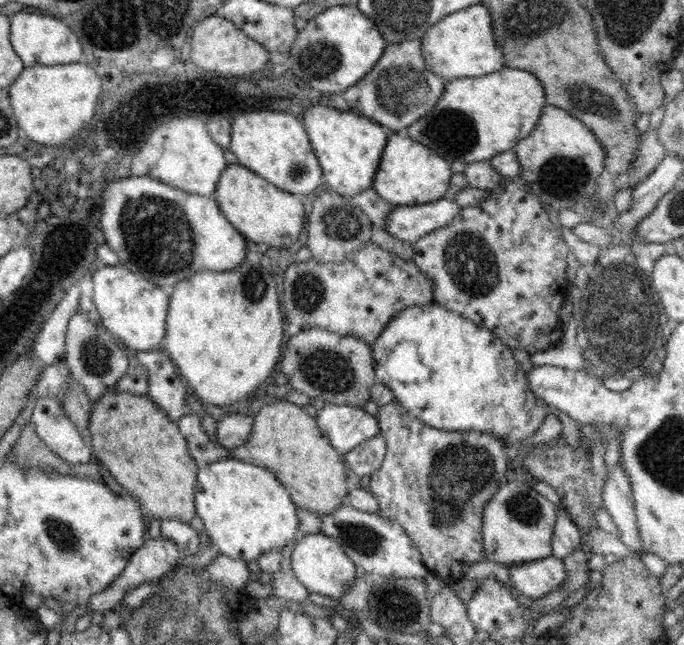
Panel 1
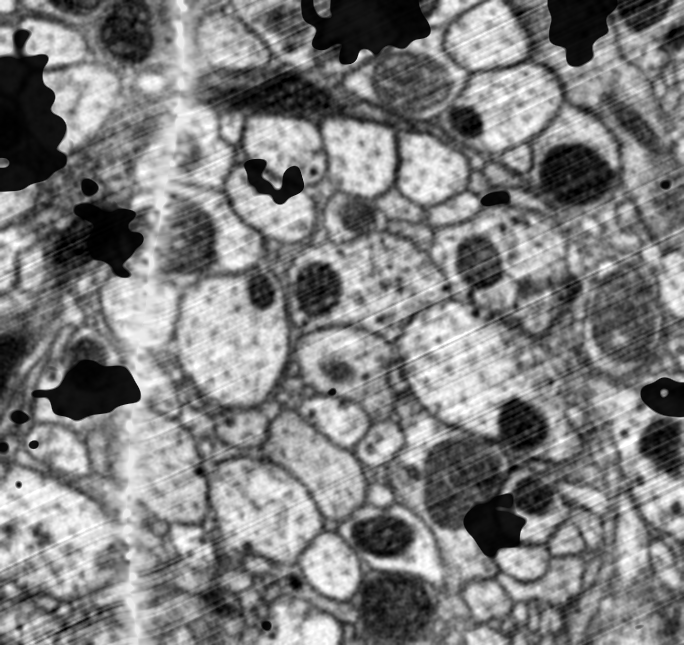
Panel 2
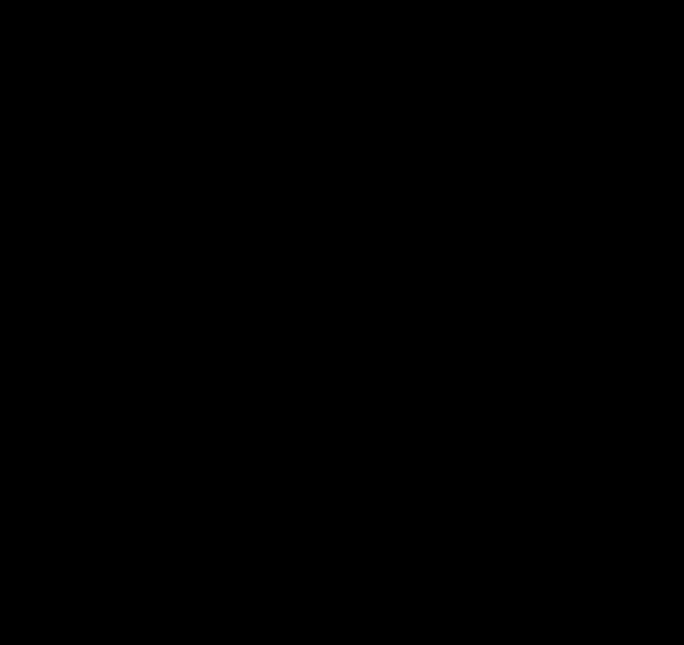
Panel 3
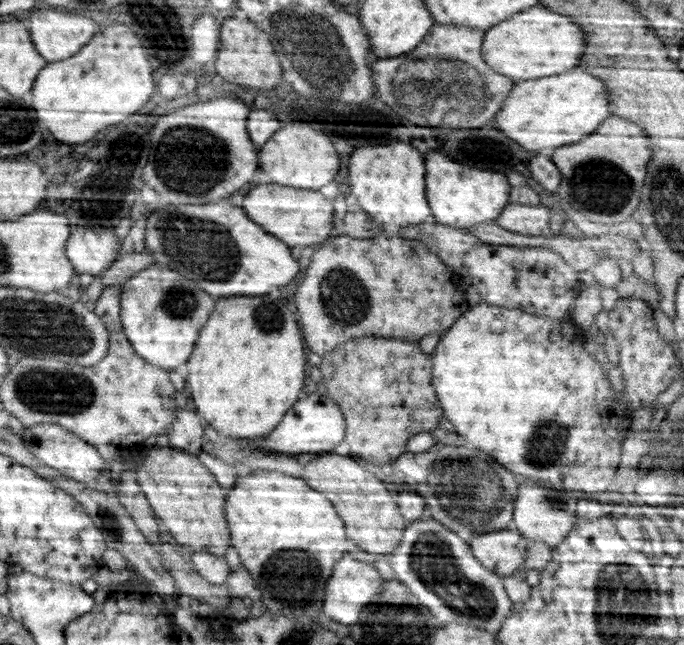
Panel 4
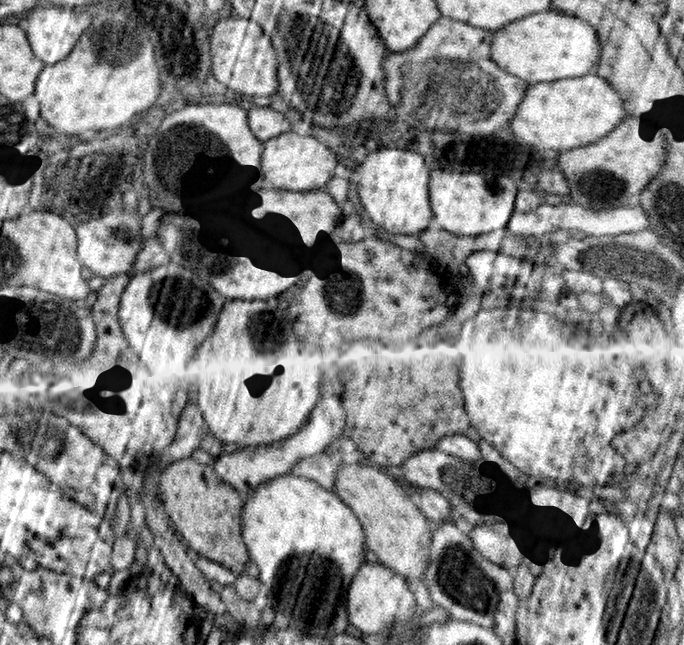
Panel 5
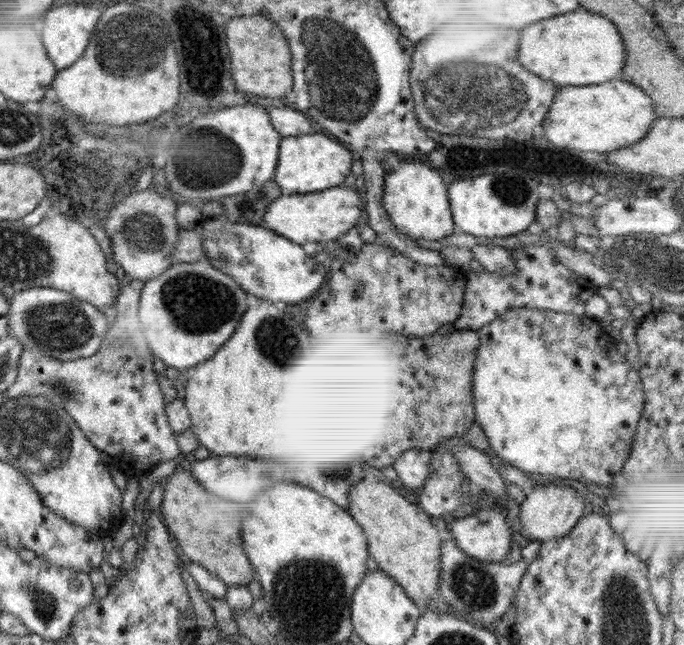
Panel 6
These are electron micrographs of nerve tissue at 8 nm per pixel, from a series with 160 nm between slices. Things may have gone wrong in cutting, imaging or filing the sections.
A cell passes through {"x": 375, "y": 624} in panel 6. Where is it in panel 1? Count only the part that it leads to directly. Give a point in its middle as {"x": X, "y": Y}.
{"x": 319, "y": 563}

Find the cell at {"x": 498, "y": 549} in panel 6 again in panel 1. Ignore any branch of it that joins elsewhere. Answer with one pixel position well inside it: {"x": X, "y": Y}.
{"x": 540, "y": 578}

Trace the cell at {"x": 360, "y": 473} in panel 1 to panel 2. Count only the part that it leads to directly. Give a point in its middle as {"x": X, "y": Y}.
{"x": 383, "y": 440}

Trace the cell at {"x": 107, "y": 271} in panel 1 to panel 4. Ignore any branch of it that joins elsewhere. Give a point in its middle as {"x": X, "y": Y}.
{"x": 163, "y": 314}

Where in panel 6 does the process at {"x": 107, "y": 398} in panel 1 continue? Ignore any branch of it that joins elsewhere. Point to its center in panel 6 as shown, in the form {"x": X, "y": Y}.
{"x": 209, "y": 529}

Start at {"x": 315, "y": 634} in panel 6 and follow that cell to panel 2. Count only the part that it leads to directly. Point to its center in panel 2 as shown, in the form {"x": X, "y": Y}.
{"x": 260, "y": 509}

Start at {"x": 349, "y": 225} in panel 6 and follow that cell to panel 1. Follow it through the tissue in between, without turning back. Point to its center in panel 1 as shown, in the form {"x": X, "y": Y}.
{"x": 263, "y": 213}

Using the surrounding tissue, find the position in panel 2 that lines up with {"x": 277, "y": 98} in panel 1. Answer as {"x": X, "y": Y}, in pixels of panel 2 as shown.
{"x": 277, "y": 91}

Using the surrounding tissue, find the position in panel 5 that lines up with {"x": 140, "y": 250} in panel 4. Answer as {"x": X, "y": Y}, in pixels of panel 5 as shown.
{"x": 131, "y": 250}

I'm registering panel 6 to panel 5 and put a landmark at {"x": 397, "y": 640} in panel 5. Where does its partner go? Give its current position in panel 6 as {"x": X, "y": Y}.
{"x": 388, "y": 640}

